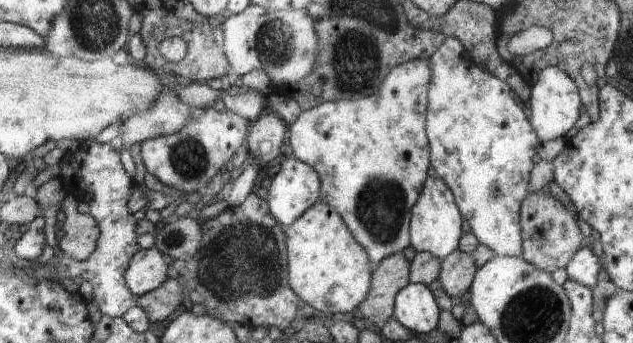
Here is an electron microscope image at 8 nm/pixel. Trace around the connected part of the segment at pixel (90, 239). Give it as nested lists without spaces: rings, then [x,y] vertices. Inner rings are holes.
[[[70,194],[63,201],[61,223],[66,234],[59,241],[59,247],[65,255],[88,260],[100,247],[102,229],[93,214],[77,210],[79,200]]]

